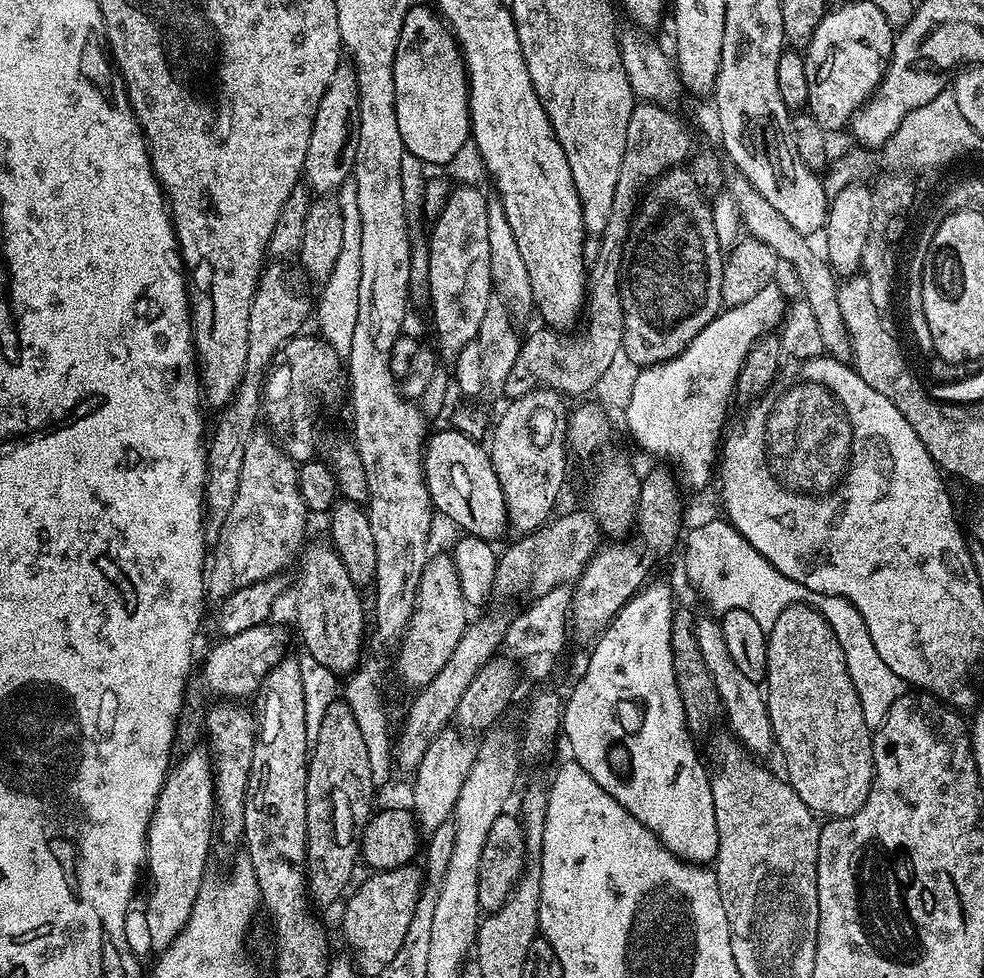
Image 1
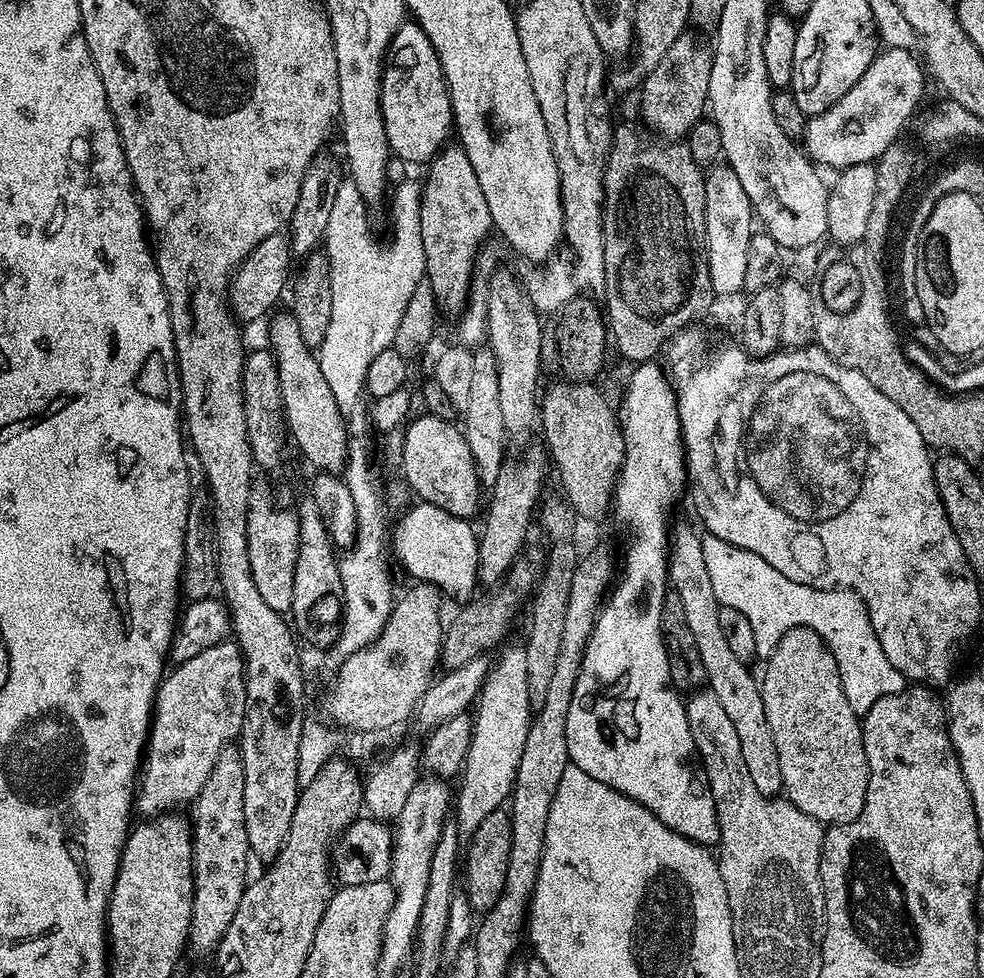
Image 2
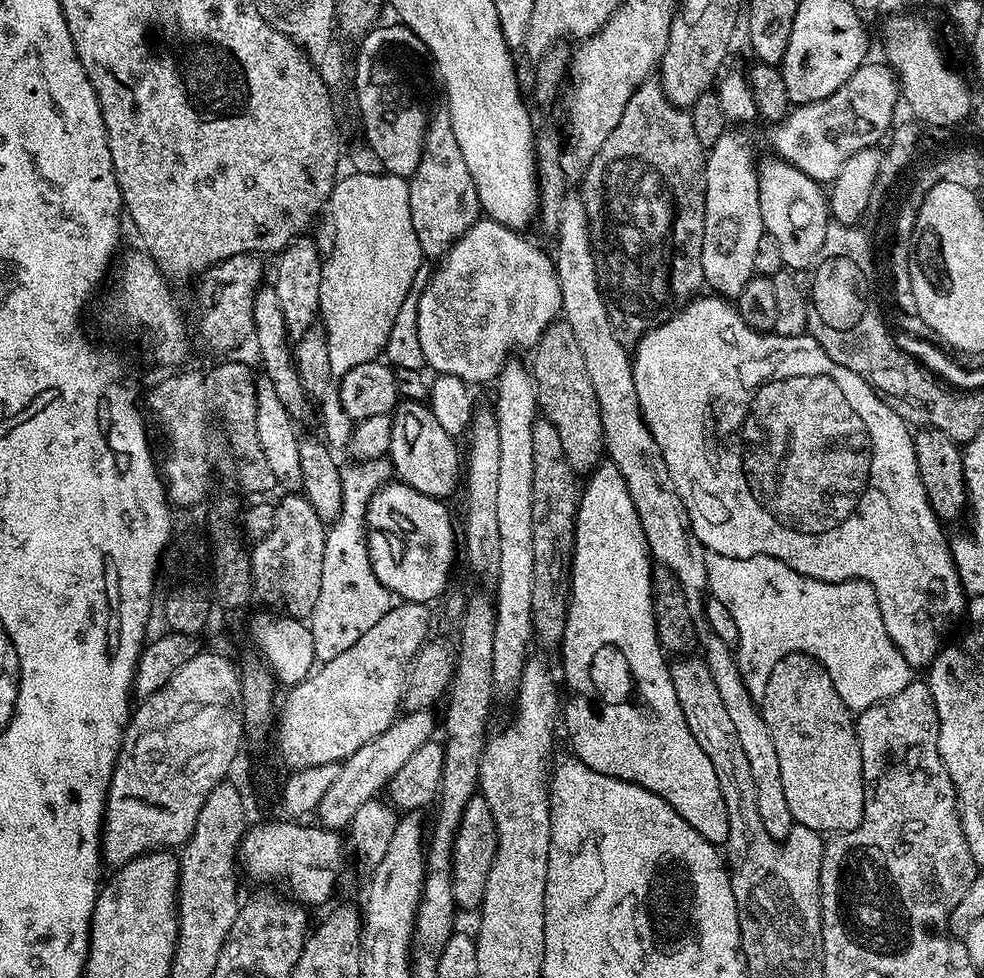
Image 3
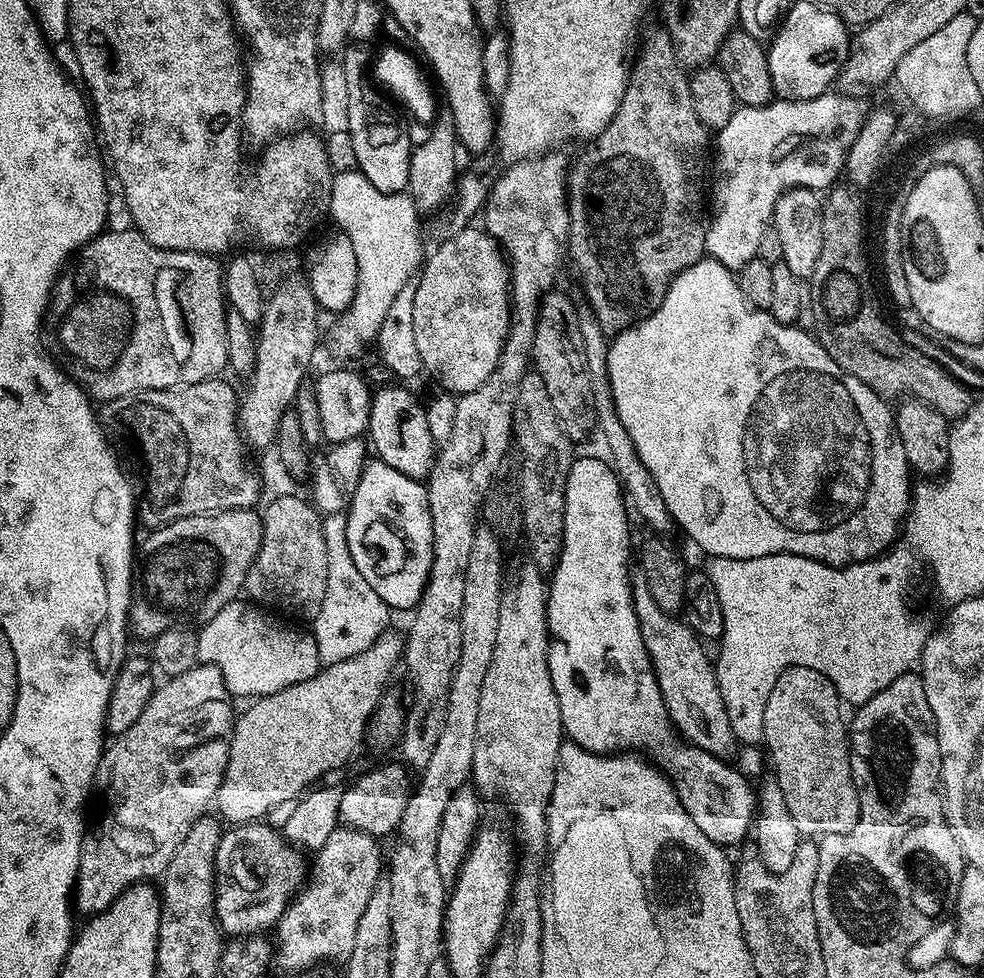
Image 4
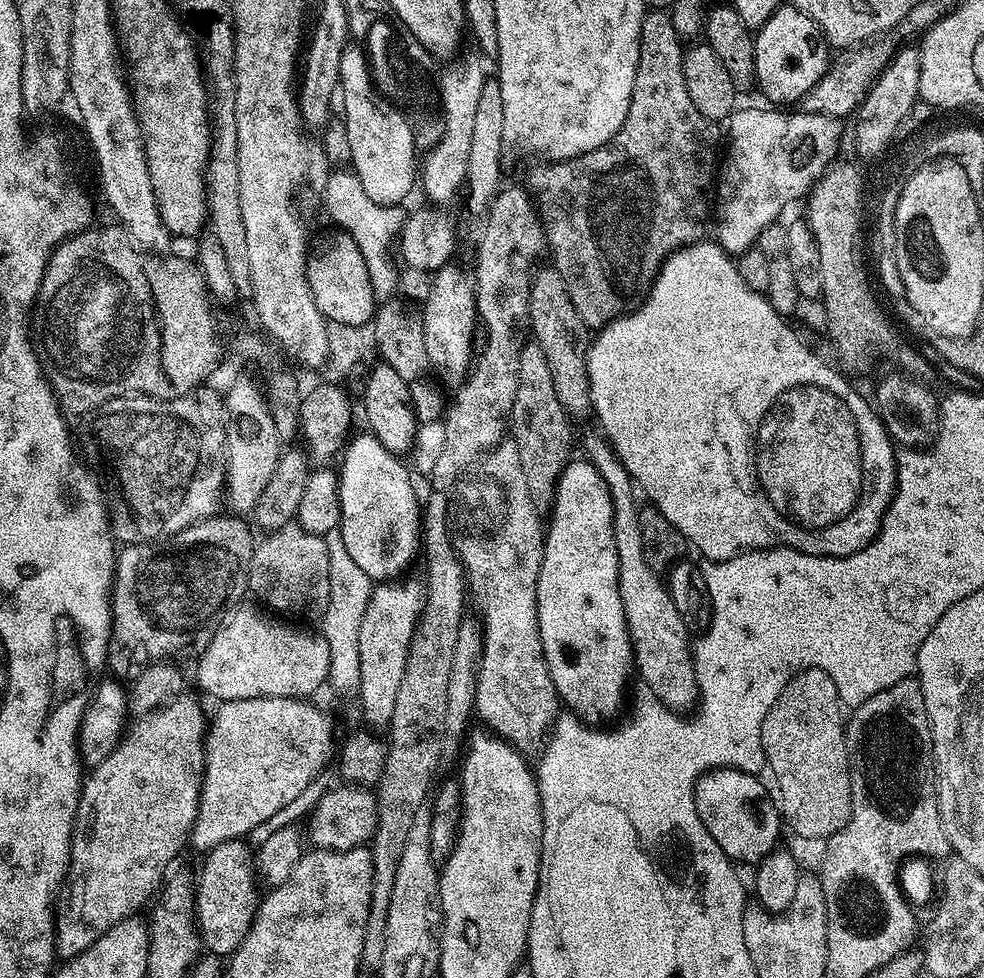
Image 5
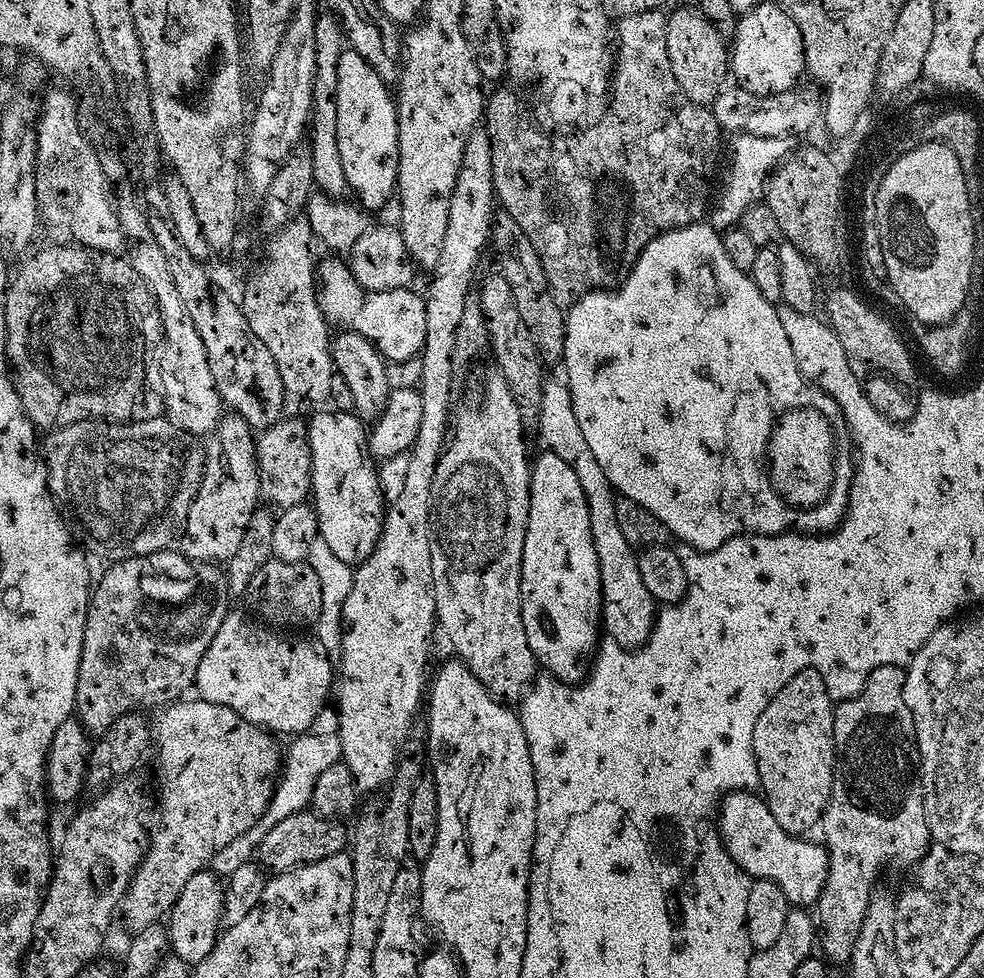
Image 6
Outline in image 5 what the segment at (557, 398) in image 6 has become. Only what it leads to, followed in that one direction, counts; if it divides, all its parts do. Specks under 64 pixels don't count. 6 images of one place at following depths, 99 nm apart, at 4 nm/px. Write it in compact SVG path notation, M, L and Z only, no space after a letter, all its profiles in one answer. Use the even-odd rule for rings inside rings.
M599 435L588 436L584 440L584 452L589 464L596 468L601 479L604 480L605 487L608 488L608 497L611 500L612 509L612 536L616 539L616 581L618 582L618 594L622 602L624 611L624 624L628 627L628 639L632 642L632 660L634 668L640 671L640 676L644 679L644 684L649 688L651 695L659 700L661 704L673 710L688 710L697 703L698 685L696 682L696 670L693 657L690 655L690 640L684 637L684 627L686 621L678 614L676 604L672 600L671 591L667 587L660 585L660 580L654 569L648 565L644 557L644 547L638 530L636 518L636 508L632 504L632 492L634 485L632 478L616 457L611 444Z

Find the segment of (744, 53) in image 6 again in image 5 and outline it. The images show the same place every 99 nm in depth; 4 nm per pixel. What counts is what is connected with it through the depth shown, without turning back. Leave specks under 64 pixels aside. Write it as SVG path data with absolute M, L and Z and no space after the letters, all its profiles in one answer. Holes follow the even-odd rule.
M784 2L759 28L754 36L755 87L765 96L765 101L776 106L792 106L803 101L814 85L823 78L830 67L829 45L820 34L820 27L810 17L802 14L791 3Z

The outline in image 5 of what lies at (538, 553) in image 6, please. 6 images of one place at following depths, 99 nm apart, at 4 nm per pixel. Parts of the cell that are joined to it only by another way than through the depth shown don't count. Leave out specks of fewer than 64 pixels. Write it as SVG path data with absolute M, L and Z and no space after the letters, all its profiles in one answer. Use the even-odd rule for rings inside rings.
M569 459L556 479L551 497L552 521L547 521L544 551L540 553L540 569L536 575L536 625L540 631L540 649L548 676L556 687L556 695L569 713L589 725L608 722L620 708L624 696L624 679L630 672L632 642L624 624L624 611L616 581L616 539L612 536L612 509L608 488L595 467L587 459Z

